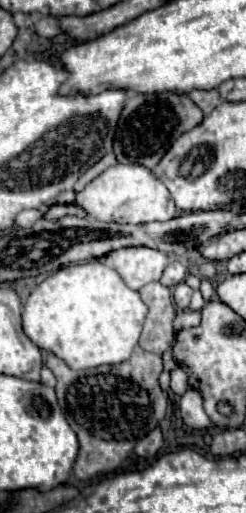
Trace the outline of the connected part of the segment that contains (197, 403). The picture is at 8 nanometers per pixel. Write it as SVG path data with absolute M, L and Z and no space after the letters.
M188 389L182 395L180 411L182 411L182 419L188 427L206 429L210 425L210 417L204 411L204 399L202 399L200 391L196 391L196 389Z

